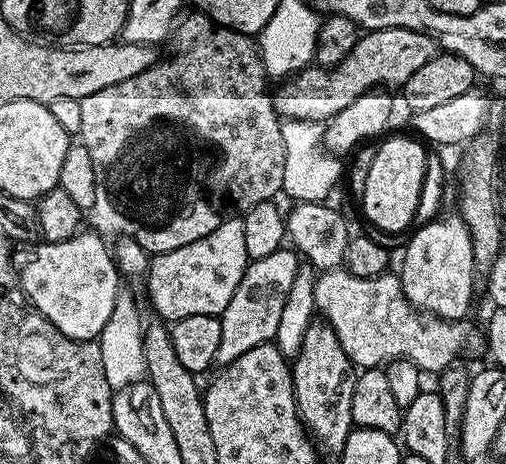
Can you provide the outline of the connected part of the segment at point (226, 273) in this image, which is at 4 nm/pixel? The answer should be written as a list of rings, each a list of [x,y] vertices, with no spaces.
[[[230,217],[219,220],[216,231],[205,239],[196,239],[188,247],[179,247],[177,251],[156,253],[150,258],[150,267],[146,271],[144,284],[150,292],[150,301],[159,313],[161,320],[173,323],[188,319],[188,315],[219,316],[232,303],[236,287],[248,264],[248,251],[244,247],[244,227],[242,217]]]

